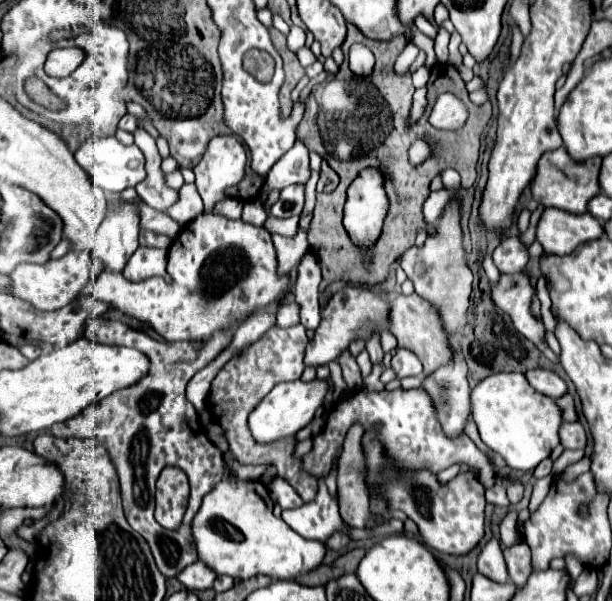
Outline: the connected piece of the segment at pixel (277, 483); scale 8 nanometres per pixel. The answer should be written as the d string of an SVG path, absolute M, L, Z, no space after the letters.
M276 477L270 485L270 497L274 503L278 503L282 509L294 509L294 507L300 507L304 501L300 499L300 495L288 485L286 479L282 477Z

